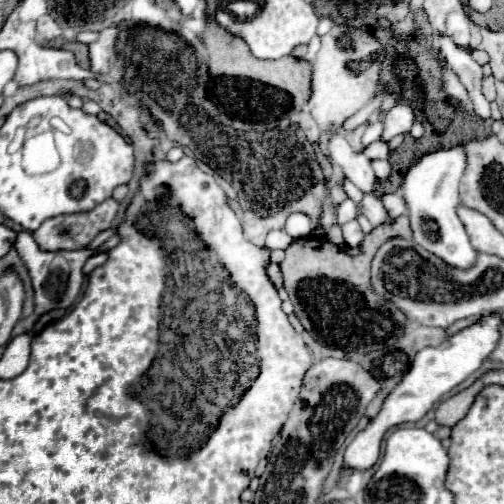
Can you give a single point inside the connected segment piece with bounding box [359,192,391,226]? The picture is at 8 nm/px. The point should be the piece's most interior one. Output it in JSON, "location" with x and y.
{"location":[370,206]}

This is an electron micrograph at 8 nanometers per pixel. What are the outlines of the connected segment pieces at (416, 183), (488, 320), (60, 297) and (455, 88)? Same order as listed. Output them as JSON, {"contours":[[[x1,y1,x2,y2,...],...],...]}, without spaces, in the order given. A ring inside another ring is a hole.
{"contours":[[[447,148,423,154,415,164,411,164,401,182,401,194,407,204,407,216,411,220,413,240,435,256,443,258,447,264,457,268,469,268,475,262,475,248,457,216,459,206,459,180,465,170,463,148]],[[491,312,491,314,481,316,471,326,459,330,457,334,453,334,439,346,423,348,421,352,417,352,413,364,409,366,407,374,403,376,403,380,385,396,379,414,347,446,345,466,357,468,357,470,371,468,379,458,379,448,381,448,381,440,383,440,385,432,391,426,397,426,403,422,419,422,441,396,445,396,449,390,453,390,457,384,461,384,469,374,473,374,483,364,483,360,495,350,495,346,499,342,501,326,503,326,501,312]],[[29,232,17,234,15,248,17,248,21,260,25,262,29,278,31,278,31,286,33,286,33,294,35,294,35,314,41,316,51,310,69,310,81,294,83,264,93,252,89,248,81,248,81,250,73,250,73,252,67,252,67,250,43,252]],[[441,58,441,64,443,64,443,80,445,80,445,92,453,98,453,100,457,100,459,104,461,104,461,108,463,110,467,110,469,114,475,114,475,110,473,110,473,104,471,104,471,98,469,98,469,92,467,92,467,88,461,84,461,80,459,80,459,76,451,70,451,66,447,64,447,60,445,58]]]}

